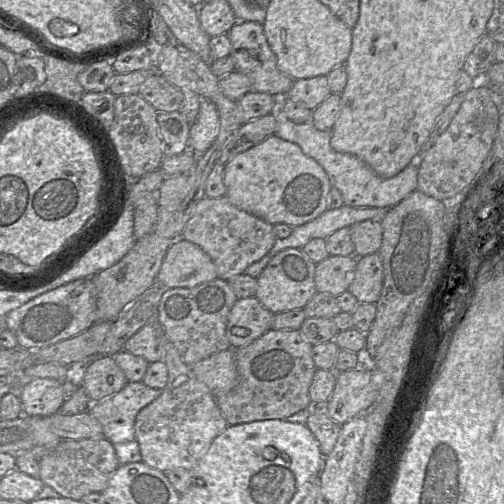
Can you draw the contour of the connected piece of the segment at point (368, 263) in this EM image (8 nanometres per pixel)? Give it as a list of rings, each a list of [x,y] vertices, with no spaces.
[[[378,253],[358,257],[350,277],[349,291],[358,304],[375,304],[383,286],[383,266]]]

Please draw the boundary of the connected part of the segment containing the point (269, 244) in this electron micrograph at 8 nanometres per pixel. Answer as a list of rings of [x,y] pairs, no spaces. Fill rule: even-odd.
[[[225,196],[203,197],[195,206],[181,238],[199,246],[213,261],[217,277],[228,280],[260,260],[273,247],[273,225],[232,205]]]

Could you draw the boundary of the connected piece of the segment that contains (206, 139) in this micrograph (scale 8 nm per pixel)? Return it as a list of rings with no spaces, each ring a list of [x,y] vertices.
[[[202,99],[195,122],[189,131],[189,148],[196,154],[205,152],[219,133],[219,116],[215,104]]]

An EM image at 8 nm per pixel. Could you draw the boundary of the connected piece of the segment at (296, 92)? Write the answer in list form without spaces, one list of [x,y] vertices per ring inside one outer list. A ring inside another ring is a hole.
[[[327,75],[295,80],[286,93],[287,99],[302,102],[310,110],[316,109],[329,95],[331,90]]]

